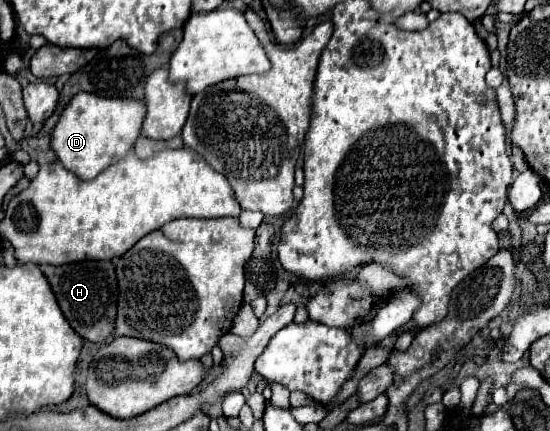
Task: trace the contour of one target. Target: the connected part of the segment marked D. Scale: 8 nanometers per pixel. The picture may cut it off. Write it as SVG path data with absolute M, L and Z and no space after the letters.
M79 92L73 96L69 106L63 110L59 122L55 124L51 134L51 148L69 172L83 180L91 180L117 160L125 158L127 152L131 152L135 140L141 134L145 112L147 106L143 100L103 98Z

